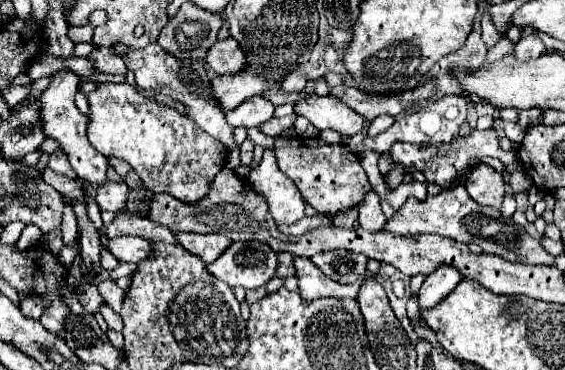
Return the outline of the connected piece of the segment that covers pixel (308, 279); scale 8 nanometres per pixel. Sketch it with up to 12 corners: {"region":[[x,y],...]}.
{"region":[[294,257],[298,293],[320,297],[356,299],[366,271],[352,285],[328,281],[306,257]]}

